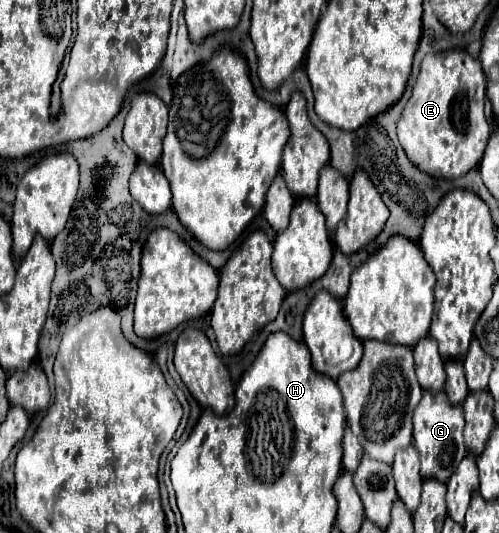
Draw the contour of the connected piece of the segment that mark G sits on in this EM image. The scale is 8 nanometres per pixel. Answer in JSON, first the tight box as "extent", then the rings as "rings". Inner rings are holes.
{"extent":[413,391,467,483],"rings":[[[423,391],[421,403],[413,417],[413,445],[421,453],[421,477],[437,479],[447,483],[451,473],[457,469],[457,463],[467,455],[463,441],[463,407],[449,403],[445,391],[431,393]]]}

